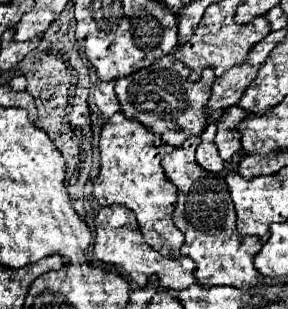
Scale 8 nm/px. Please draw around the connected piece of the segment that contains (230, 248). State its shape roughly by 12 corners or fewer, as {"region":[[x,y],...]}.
{"region":[[197,137],[163,157],[179,189],[181,255],[203,287],[251,289],[257,237],[239,237],[225,179]]}

